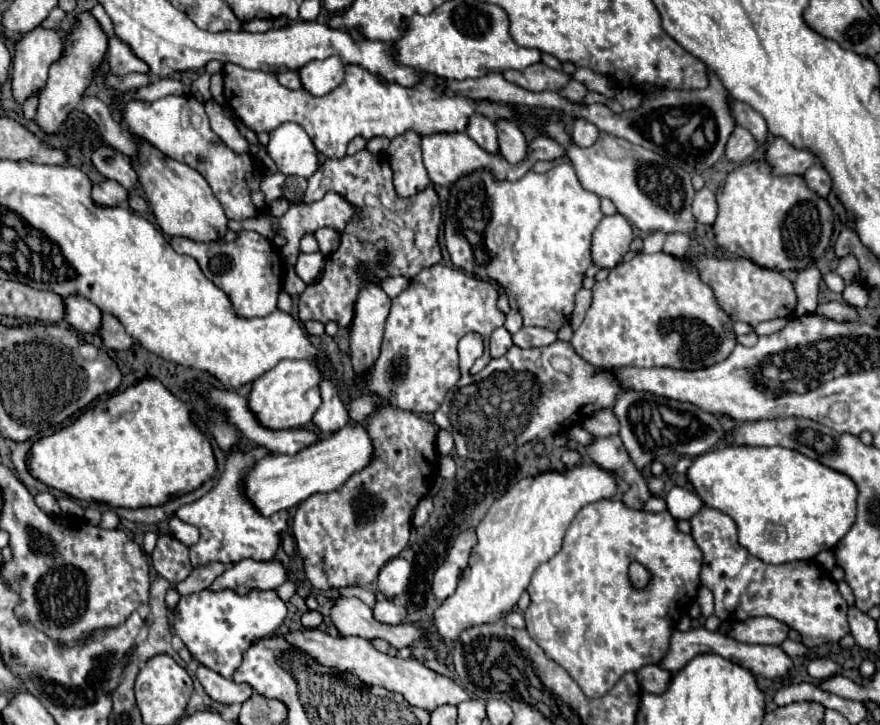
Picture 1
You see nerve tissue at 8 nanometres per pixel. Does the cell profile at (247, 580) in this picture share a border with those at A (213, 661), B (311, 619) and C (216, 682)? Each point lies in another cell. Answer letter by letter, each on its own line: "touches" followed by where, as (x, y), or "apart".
A: touches (238, 592)
B: apart
C: apart

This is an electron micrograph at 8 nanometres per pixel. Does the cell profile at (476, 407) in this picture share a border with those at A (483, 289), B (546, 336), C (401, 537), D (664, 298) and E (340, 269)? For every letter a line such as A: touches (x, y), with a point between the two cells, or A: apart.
A: touches (445, 395)
B: touches (534, 346)
C: touches (434, 423)
D: touches (585, 359)
E: apart

